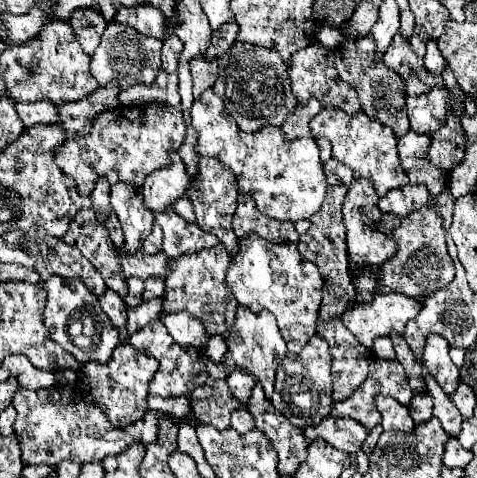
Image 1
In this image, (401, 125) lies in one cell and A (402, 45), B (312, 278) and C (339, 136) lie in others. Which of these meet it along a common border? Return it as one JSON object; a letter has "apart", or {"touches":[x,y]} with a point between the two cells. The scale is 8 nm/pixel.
{"A":{"touches":[398,74]},"B":"apart","C":{"touches":[381,122]}}

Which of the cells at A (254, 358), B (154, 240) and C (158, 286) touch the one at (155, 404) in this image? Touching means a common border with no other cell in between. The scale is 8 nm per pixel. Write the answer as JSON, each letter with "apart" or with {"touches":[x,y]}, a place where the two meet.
{"A":"apart","B":"apart","C":"apart"}

